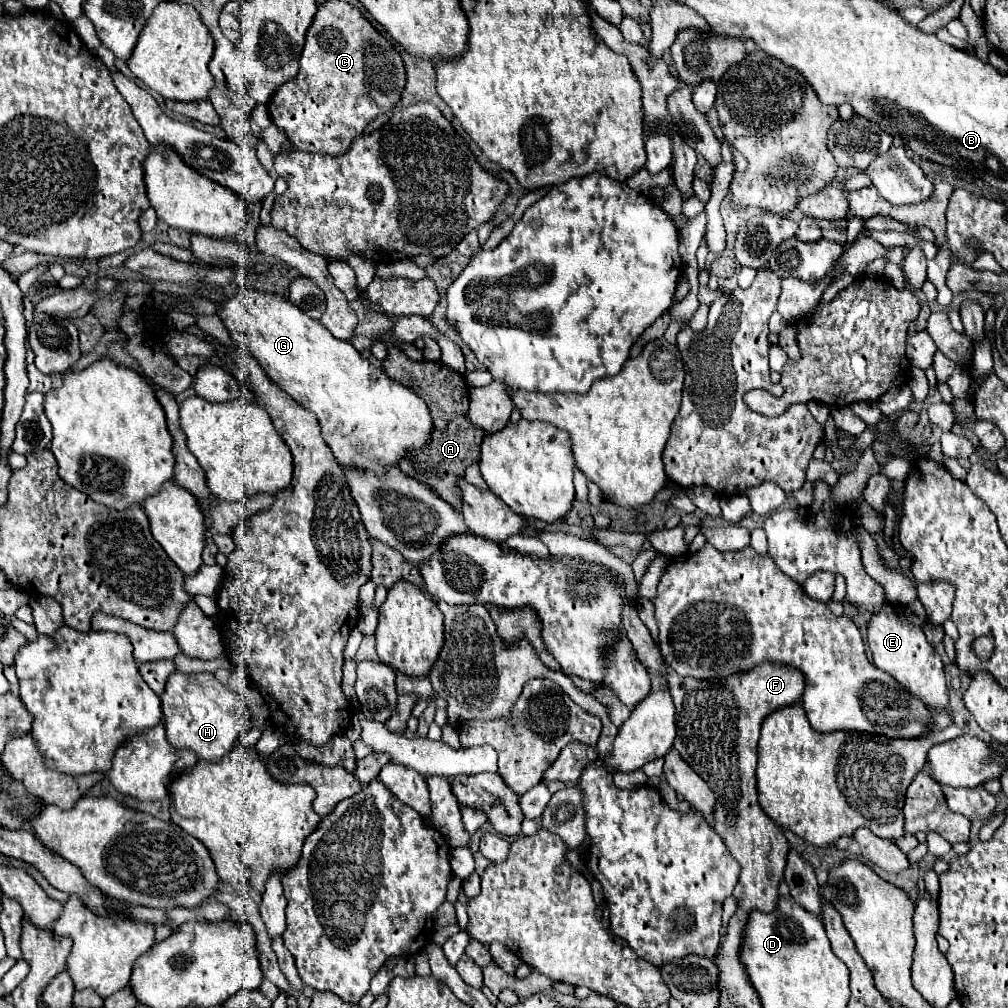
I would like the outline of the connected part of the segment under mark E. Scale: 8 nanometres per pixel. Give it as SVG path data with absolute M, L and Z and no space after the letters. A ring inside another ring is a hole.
M885 604L877 614L871 616L867 622L867 644L873 654L873 664L889 672L897 682L901 682L913 696L921 698L933 712L949 710L949 698L947 698L947 682L943 674L943 662L941 656L935 652L935 648L927 642L923 630L915 626L901 608L895 608L891 604Z

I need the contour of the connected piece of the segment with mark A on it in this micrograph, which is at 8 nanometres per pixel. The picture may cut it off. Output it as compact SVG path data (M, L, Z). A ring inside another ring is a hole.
M389 348L387 358L383 360L383 370L389 378L401 382L403 386L417 392L433 418L433 432L429 436L429 444L421 450L415 450L411 454L405 454L401 462L397 462L397 468L405 474L415 478L417 482L423 482L429 486L439 498L449 502L455 510L461 510L461 490L459 480L463 478L463 472L467 466L477 462L477 442L485 436L483 428L477 428L469 422L467 410L469 410L469 394L463 374L449 370L445 364L439 362L413 362L409 360L399 348Z

